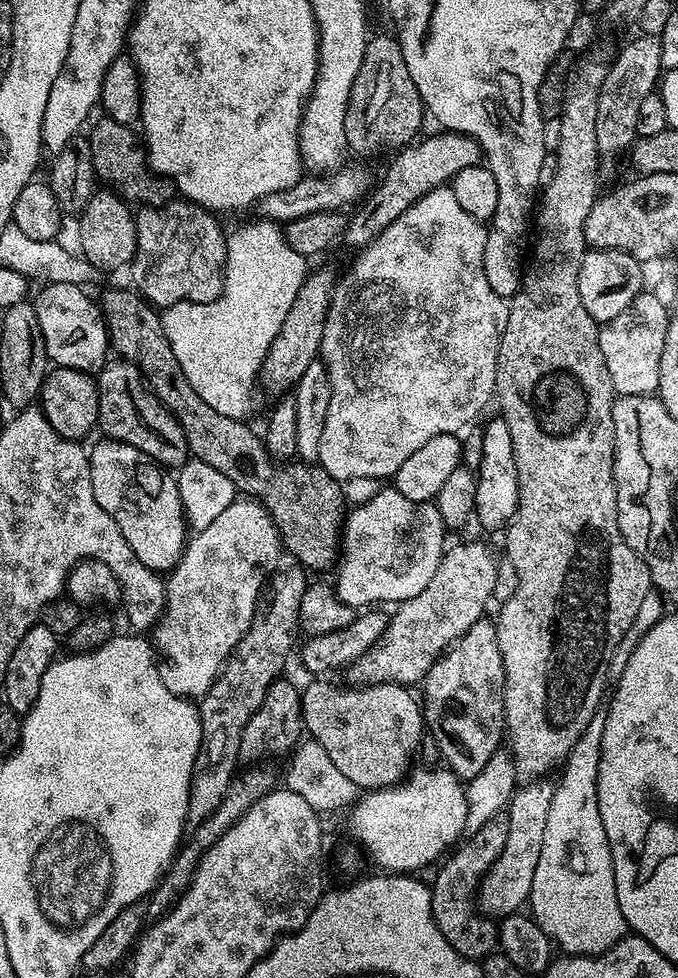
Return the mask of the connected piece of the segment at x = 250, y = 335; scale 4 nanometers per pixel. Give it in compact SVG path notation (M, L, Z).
M261 218L257 224L246 225L233 236L231 233L228 256L224 259L224 290L217 300L208 304L178 300L163 309L162 327L170 342L170 350L174 350L174 358L178 358L178 366L182 366L182 374L186 374L198 398L202 398L206 406L218 410L218 414L226 414L226 418L235 420L247 417L252 408L252 391L258 388L260 367L305 282L304 264L305 257L298 255L284 239L281 225Z

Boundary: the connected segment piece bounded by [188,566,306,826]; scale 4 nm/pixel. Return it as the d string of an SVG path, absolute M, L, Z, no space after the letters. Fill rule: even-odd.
M299 567L277 571L271 577L272 593L267 593L266 602L256 605L250 626L238 642L238 646L220 669L220 675L210 690L199 701L200 710L200 753L194 762L188 824L195 826L206 822L227 794L237 775L236 760L241 759L240 735L246 722L256 713L266 698L268 688L281 679L288 655L297 647L296 634L301 631L299 606L306 587L305 573Z

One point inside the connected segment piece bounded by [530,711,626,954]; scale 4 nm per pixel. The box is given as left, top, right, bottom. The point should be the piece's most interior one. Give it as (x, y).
(574, 896)

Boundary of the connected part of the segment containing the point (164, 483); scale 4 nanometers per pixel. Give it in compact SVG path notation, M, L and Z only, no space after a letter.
M101 439L101 444L90 448L88 465L90 466L90 482L94 486L94 498L98 498L98 506L118 522L118 530L122 530L122 538L130 542L134 554L151 572L157 574L171 573L180 555L184 553L186 543L186 519L183 502L180 500L179 486L175 475L167 476L165 469L149 458L145 452L121 440Z

